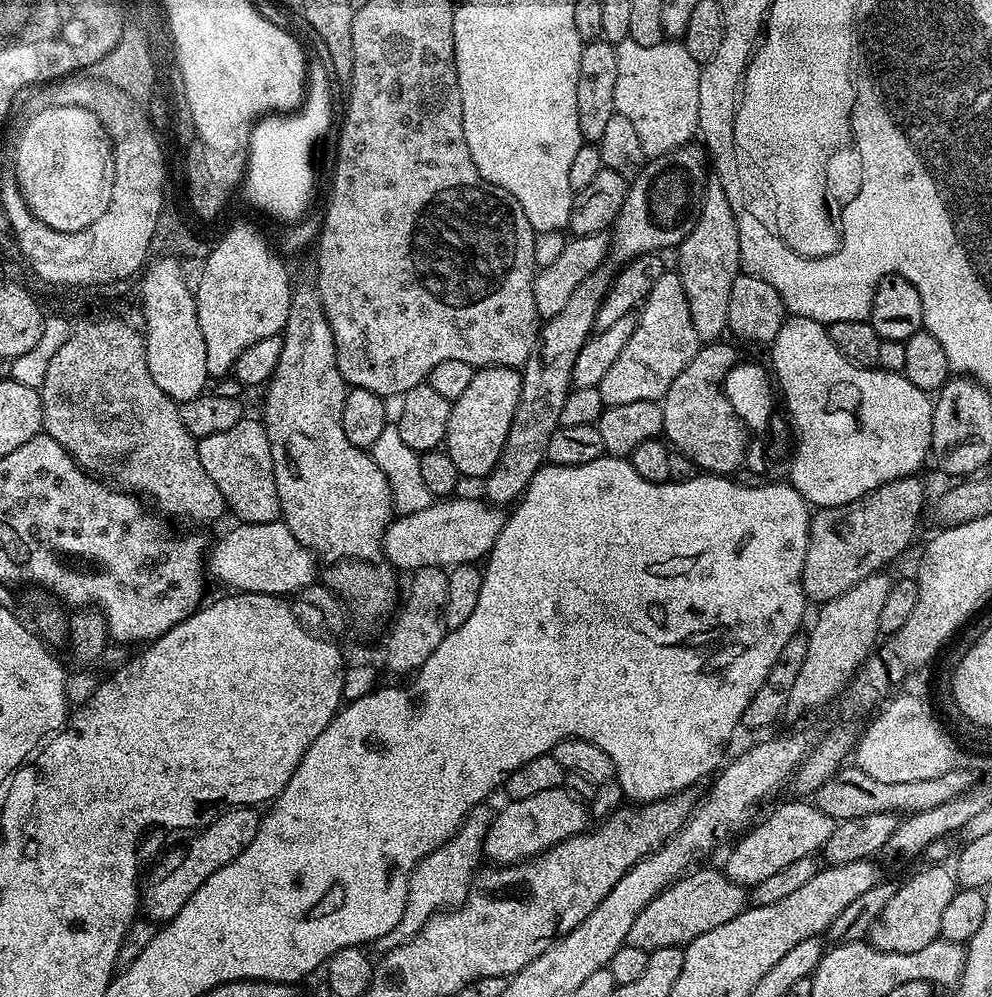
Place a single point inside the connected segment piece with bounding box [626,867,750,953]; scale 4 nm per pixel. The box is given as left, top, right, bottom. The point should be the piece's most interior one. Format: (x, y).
(698, 901)

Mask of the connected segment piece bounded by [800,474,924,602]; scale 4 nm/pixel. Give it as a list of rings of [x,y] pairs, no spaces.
[[[916,474],[903,476],[860,500],[811,513],[806,562],[800,579],[809,601],[838,598],[858,581],[887,569],[891,560],[898,559],[911,546],[924,508],[924,484],[920,478]]]

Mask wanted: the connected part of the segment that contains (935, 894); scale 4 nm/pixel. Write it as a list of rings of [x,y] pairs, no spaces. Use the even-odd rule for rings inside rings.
[[[928,866],[916,872],[903,885],[897,887],[894,898],[878,914],[870,933],[870,942],[878,950],[886,950],[894,954],[910,954],[914,950],[922,950],[922,946],[930,946],[930,942],[938,939],[942,926],[942,913],[950,903],[950,898],[958,890],[953,869],[948,866]]]

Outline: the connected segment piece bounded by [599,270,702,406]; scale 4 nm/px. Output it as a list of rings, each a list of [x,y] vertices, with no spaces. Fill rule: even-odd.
[[[666,270],[650,290],[639,309],[637,324],[630,342],[622,354],[614,358],[606,378],[599,389],[605,406],[626,406],[626,402],[663,401],[674,378],[690,366],[694,354],[702,347],[698,330],[694,330],[694,318],[690,318],[690,302],[686,302],[686,290],[682,290],[679,271]]]

